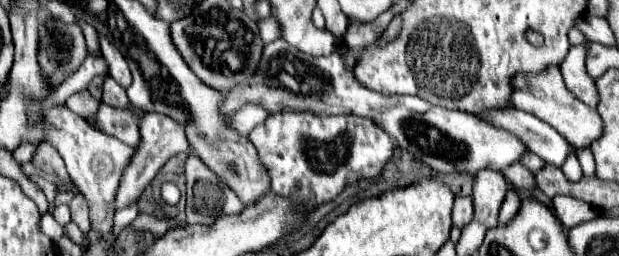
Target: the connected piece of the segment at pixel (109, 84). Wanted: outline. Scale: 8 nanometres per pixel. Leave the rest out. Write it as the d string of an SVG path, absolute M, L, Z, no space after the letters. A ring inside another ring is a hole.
M106 79L104 81L104 95L102 95L102 101L110 107L122 107L122 109L130 109L130 101L126 97L126 91L114 81L114 79ZM122 89L122 91L120 91Z

